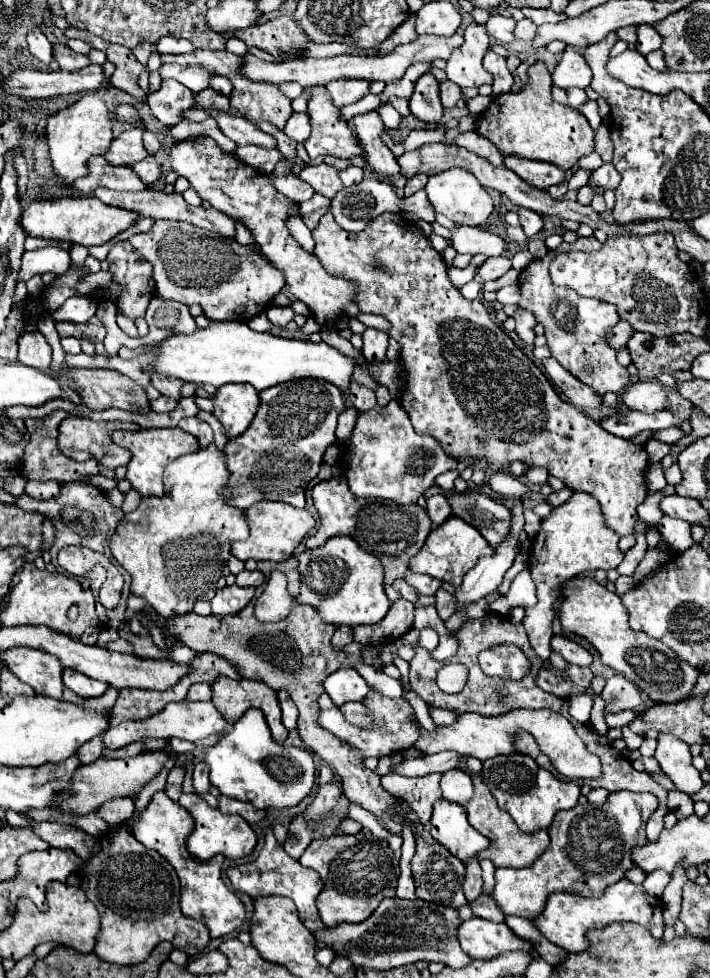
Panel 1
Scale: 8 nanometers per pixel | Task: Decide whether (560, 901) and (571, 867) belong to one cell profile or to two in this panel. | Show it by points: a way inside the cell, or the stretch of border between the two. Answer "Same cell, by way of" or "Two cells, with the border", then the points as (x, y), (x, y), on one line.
Two cells, with the border (533, 921), (544, 909), (548, 896), (554, 892), (564, 891), (579, 894), (586, 898), (598, 897), (602, 895), (606, 886), (611, 886), (625, 877)

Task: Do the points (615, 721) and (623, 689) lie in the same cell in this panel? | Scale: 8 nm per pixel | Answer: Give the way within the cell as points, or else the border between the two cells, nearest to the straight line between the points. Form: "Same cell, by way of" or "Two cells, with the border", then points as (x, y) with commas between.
Two cells, with the border (607, 717), (610, 714), (617, 714), (624, 710), (639, 710), (642, 712)

